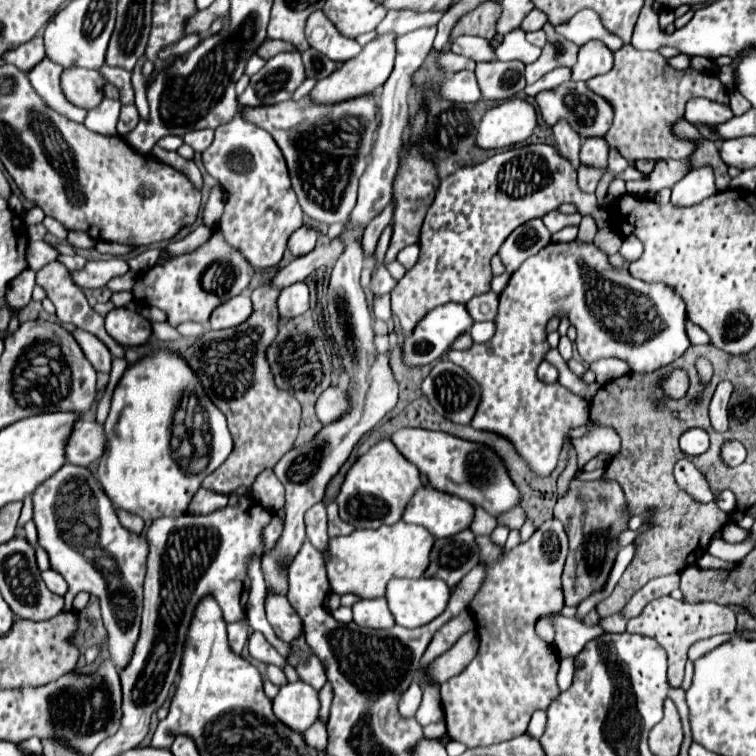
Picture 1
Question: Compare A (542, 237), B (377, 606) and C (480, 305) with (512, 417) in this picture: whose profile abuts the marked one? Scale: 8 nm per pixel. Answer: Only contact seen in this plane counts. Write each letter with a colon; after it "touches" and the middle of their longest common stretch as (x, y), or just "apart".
A: touches (532, 255)
B: apart
C: touches (497, 307)

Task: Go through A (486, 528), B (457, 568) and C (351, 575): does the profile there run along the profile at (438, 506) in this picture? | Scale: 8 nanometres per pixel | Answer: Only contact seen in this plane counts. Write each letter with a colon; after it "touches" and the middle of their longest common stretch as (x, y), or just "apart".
A: touches (473, 517)
B: touches (454, 534)
C: touches (420, 525)

